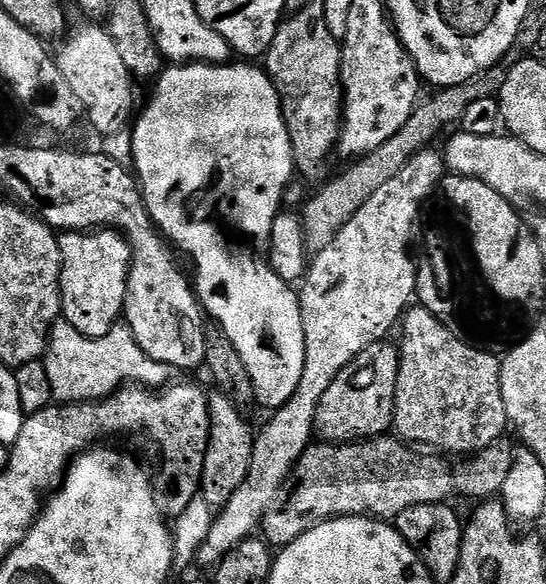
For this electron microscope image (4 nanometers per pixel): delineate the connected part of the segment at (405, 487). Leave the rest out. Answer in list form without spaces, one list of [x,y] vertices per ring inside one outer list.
[[[393,435],[370,437],[367,441],[348,443],[310,443],[297,460],[292,475],[285,480],[275,503],[261,520],[260,532],[270,546],[284,547],[299,539],[299,535],[311,531],[316,525],[321,525],[324,521],[334,521],[337,517],[396,519],[403,511],[407,511],[407,507],[448,502],[452,493],[458,493],[461,497],[493,499],[500,494],[503,483],[507,483],[507,475],[511,475],[514,456],[515,448],[513,449],[509,439],[499,440],[468,459],[458,460],[461,462],[453,466],[445,462],[448,460],[444,456],[433,451],[422,451]]]

